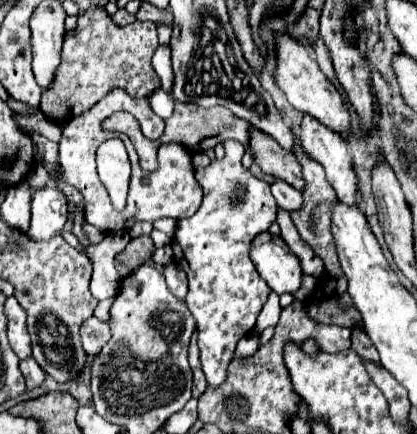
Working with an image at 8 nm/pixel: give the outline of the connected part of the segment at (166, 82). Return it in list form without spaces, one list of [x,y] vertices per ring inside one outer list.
[[[160,46],[154,54],[154,60],[152,60],[154,68],[156,68],[156,74],[160,76],[162,80],[162,90],[170,94],[172,90],[172,66],[170,66],[170,48],[164,48]]]

